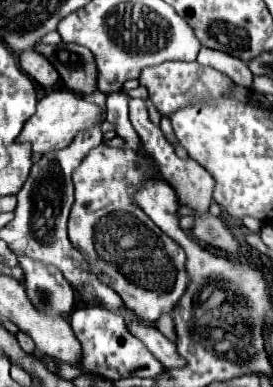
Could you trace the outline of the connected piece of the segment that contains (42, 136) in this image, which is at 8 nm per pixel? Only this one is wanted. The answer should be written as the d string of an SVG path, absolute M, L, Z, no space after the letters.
M51 91L47 93L39 103L37 103L37 111L35 115L27 121L27 125L23 127L23 133L19 135L19 141L29 141L33 151L37 153L49 153L55 149L63 149L67 145L71 145L71 141L75 139L75 135L79 131L87 131L91 127L95 127L97 123L103 121L103 113L105 109L101 109L95 103L85 101L83 97L75 95L73 91Z

